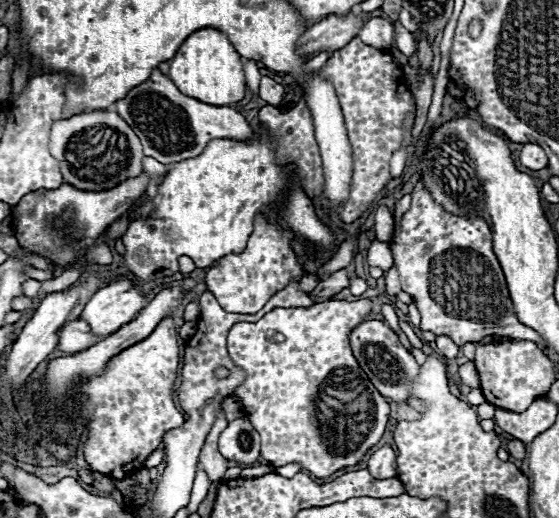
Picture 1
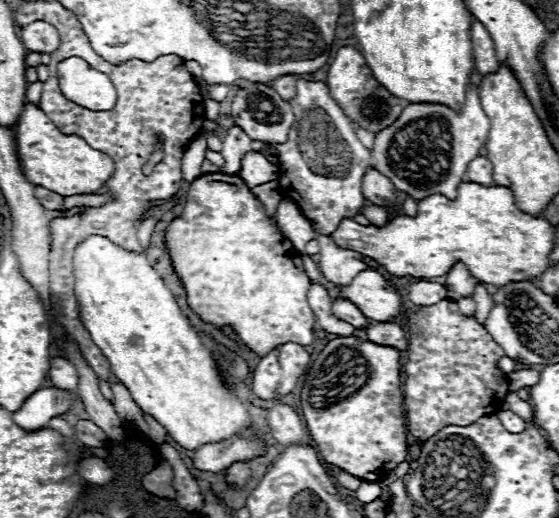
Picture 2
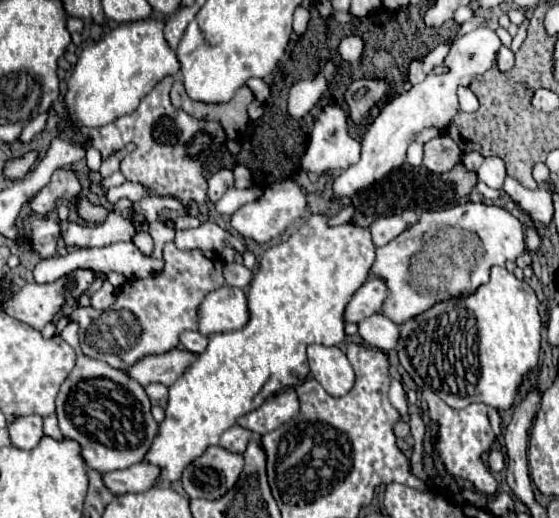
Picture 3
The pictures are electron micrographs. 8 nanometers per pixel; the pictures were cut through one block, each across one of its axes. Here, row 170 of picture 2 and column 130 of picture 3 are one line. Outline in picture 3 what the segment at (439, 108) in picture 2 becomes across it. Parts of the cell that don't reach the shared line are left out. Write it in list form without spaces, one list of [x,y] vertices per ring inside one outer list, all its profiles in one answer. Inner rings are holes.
[[[78,352],[78,362],[58,392],[56,410],[64,438],[78,442],[84,464],[100,474],[142,462],[158,432],[144,388],[126,372],[92,360],[82,352]]]

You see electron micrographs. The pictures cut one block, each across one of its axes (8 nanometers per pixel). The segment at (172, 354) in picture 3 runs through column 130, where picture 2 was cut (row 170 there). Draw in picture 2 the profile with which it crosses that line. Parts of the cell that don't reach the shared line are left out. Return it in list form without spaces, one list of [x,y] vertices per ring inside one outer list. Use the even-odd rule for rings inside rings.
[[[368,168],[362,178],[362,194],[372,204],[380,206],[392,206],[394,204],[394,186],[392,182],[380,174],[376,168]]]

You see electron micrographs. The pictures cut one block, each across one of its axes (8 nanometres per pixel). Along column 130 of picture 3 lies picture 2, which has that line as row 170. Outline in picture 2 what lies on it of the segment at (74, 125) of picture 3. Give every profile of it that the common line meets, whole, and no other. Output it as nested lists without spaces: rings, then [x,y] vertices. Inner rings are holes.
[[[34,104],[24,106],[14,138],[26,180],[34,186],[44,186],[52,192],[58,192],[60,196],[94,194],[114,172],[114,164],[106,154],[90,148],[80,136],[62,134],[52,124],[52,120]]]

